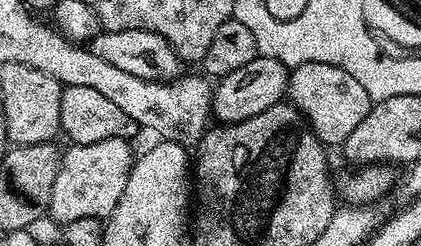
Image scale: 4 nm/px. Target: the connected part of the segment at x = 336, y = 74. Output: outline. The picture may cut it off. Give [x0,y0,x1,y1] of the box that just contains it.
[286,63,373,145]

